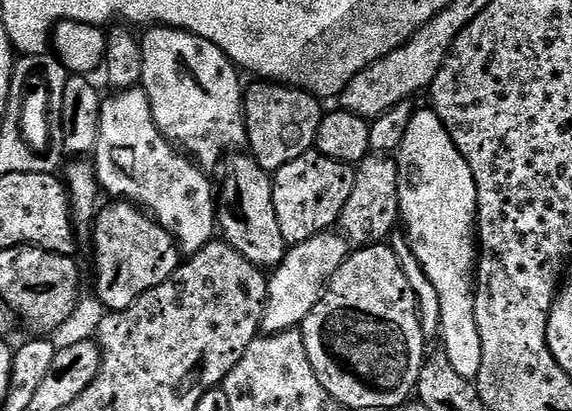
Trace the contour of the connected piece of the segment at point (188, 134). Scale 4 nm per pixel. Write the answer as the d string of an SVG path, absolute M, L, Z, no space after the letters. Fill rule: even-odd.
M159 24L145 29L140 38L140 47L142 48L142 80L140 86L146 92L146 96L150 100L150 112L154 116L154 124L158 124L158 128L173 146L179 148L183 153L187 154L201 170L212 172L212 169L219 167L223 163L229 152L239 151L248 145L248 133L246 132L246 124L244 123L244 92L245 87L240 86L241 71L236 63L229 60L222 52L222 48L218 48L214 44L210 44L210 40L202 40L202 36L194 36L194 32L186 32L179 30L173 26L161 26Z

